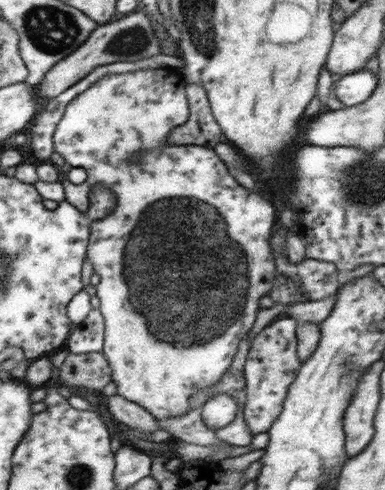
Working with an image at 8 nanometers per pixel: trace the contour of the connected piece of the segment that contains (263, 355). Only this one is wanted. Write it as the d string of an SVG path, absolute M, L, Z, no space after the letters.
M282 315L268 324L261 332L256 334L252 345L249 349L244 368L245 390L247 403L243 408L245 424L253 434L267 432L269 427L273 425L273 421L277 419L279 413L283 410L283 403L290 390L290 384L295 380L298 370L301 368L301 362L297 356L298 338L297 334L298 322L291 317Z

